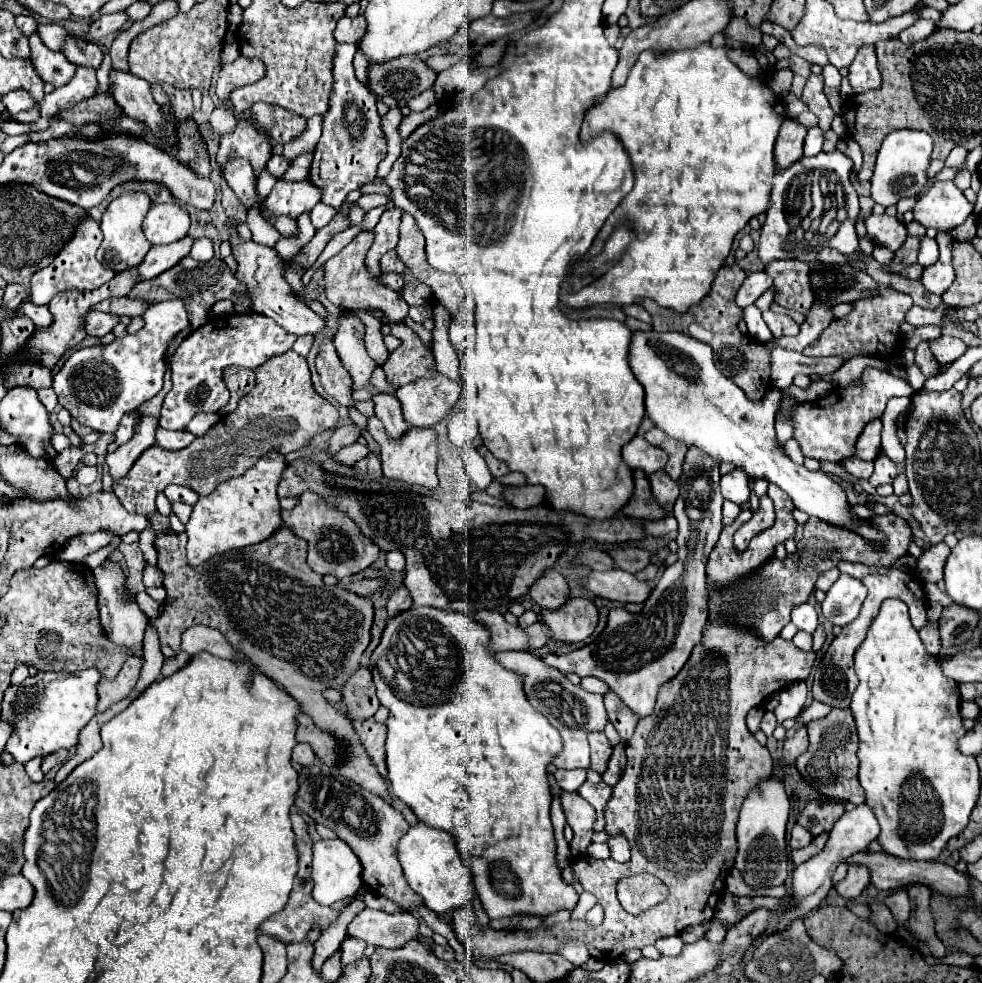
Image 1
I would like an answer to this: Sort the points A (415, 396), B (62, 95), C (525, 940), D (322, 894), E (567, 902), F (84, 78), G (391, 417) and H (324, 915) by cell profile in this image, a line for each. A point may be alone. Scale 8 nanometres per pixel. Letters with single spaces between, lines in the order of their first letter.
A
B F
C
D
E
G
H

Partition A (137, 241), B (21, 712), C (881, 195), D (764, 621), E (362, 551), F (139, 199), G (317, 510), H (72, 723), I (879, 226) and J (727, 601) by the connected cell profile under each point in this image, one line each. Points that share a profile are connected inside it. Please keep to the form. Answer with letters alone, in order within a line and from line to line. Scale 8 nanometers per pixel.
A F
B H
C
D J
E G
I

